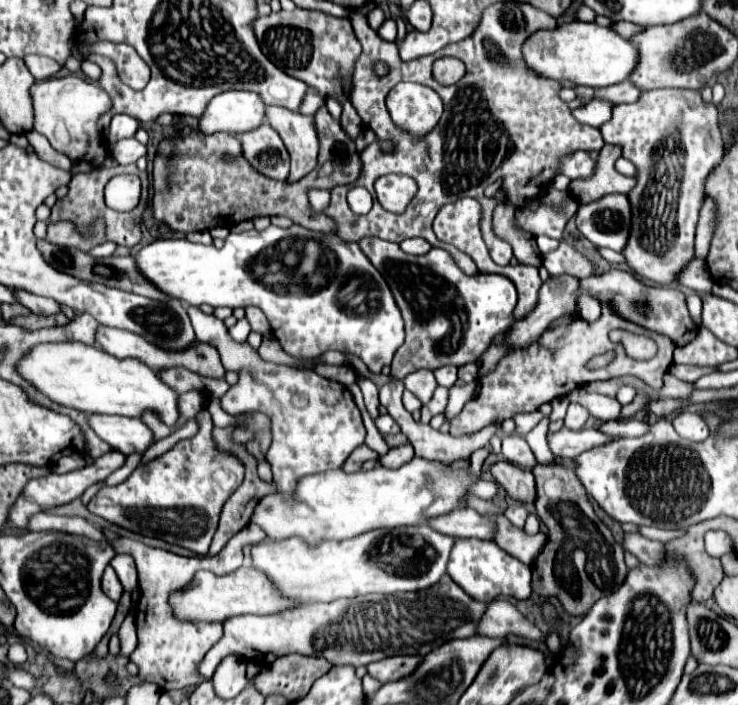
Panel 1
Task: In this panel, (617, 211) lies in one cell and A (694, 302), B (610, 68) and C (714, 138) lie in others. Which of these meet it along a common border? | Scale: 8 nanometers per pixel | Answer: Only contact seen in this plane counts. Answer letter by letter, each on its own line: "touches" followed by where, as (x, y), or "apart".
A: apart
B: apart
C: touches (629, 223)

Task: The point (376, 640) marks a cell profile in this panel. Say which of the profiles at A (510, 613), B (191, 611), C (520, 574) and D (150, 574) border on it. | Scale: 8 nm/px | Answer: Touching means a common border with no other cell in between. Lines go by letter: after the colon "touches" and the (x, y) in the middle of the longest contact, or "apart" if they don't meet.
A: touches (479, 619)
B: touches (262, 614)
C: touches (464, 590)
D: touches (207, 651)

